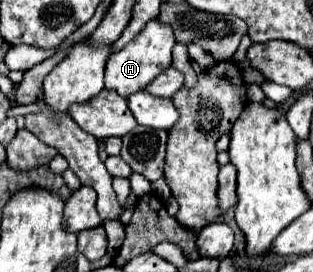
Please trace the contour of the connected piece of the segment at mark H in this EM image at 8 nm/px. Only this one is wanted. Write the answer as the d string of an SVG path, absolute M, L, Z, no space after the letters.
M151 19L133 41L129 41L123 49L109 55L107 67L105 67L105 87L115 89L119 95L129 97L131 93L141 91L151 79L155 79L161 71L165 71L171 65L171 49L175 45L173 29L159 19Z

